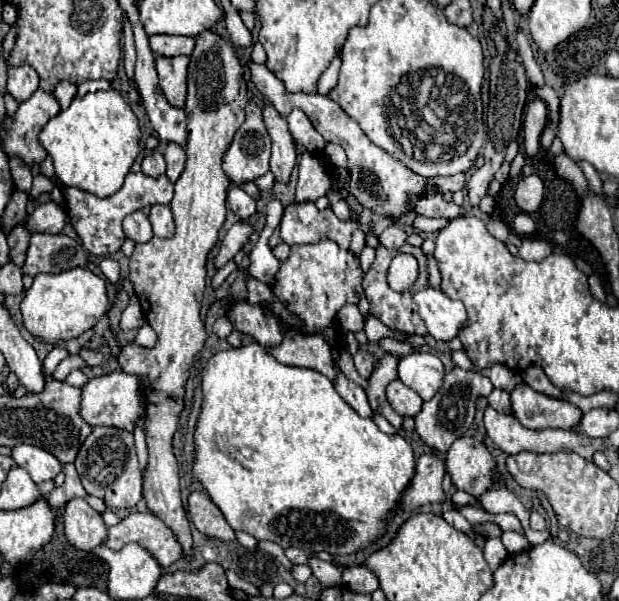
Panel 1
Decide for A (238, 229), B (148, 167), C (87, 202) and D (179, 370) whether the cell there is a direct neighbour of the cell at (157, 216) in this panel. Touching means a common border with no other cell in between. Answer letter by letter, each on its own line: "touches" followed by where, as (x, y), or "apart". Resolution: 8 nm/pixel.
A: apart
B: apart
C: touches (159, 203)
D: touches (173, 223)

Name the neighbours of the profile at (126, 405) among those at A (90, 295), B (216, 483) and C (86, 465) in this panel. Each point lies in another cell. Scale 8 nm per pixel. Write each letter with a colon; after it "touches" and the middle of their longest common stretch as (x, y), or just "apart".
A: apart
B: apart
C: touches (113, 426)

